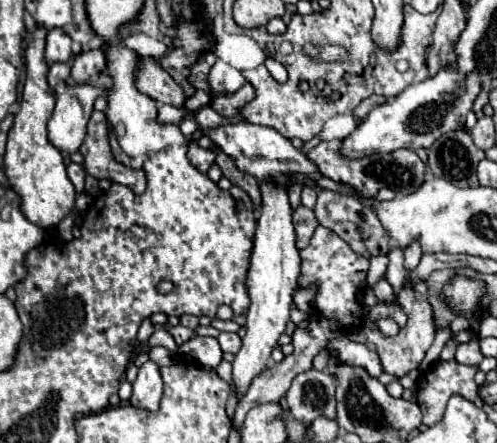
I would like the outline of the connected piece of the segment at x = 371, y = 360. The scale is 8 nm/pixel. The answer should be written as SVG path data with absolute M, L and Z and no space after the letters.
M345 335L339 337L339 339L333 339L331 343L327 343L327 349L333 351L333 353L337 353L341 361L351 363L351 365L359 365L359 367L367 369L367 373L371 377L379 377L383 373L379 355L373 349L369 349L367 345L349 341Z

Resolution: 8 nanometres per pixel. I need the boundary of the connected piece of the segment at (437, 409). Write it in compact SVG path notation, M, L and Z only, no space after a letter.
M455 359L439 361L429 373L423 375L417 389L417 403L423 411L423 423L431 427L443 417L445 405L451 395L463 395L467 399L477 397L475 365L461 365Z

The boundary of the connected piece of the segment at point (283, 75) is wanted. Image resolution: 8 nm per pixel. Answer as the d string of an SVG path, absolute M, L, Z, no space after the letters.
M269 57L269 59L265 61L265 67L269 69L269 73L273 75L273 79L275 79L275 81L283 83L283 81L287 79L287 71L285 71L285 67L283 67L279 61L275 61L273 57Z

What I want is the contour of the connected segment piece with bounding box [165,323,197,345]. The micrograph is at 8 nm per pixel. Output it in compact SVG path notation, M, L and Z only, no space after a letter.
M165 323L165 329L173 335L173 339L177 341L177 345L183 345L185 341L189 341L189 339L193 339L197 333L193 331L193 329L189 329L189 327L183 327L183 325L177 325L177 327L169 327L167 323Z

